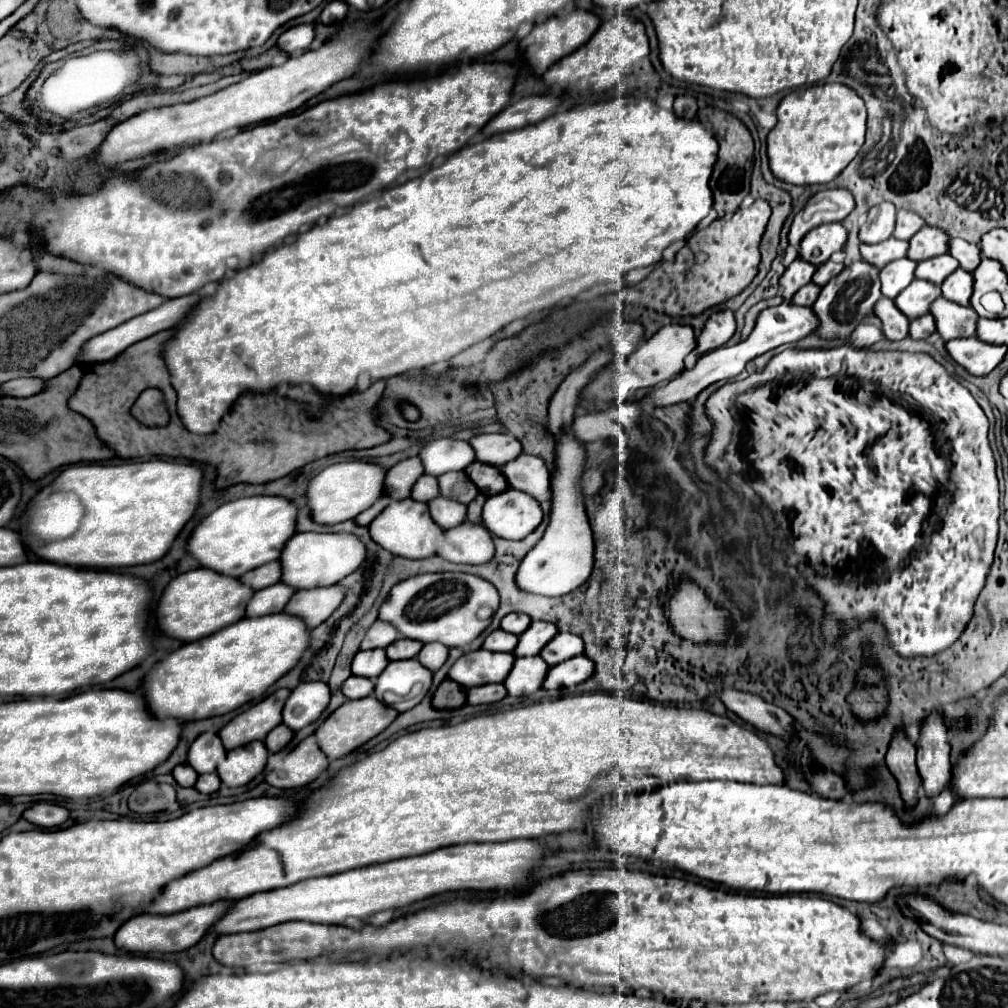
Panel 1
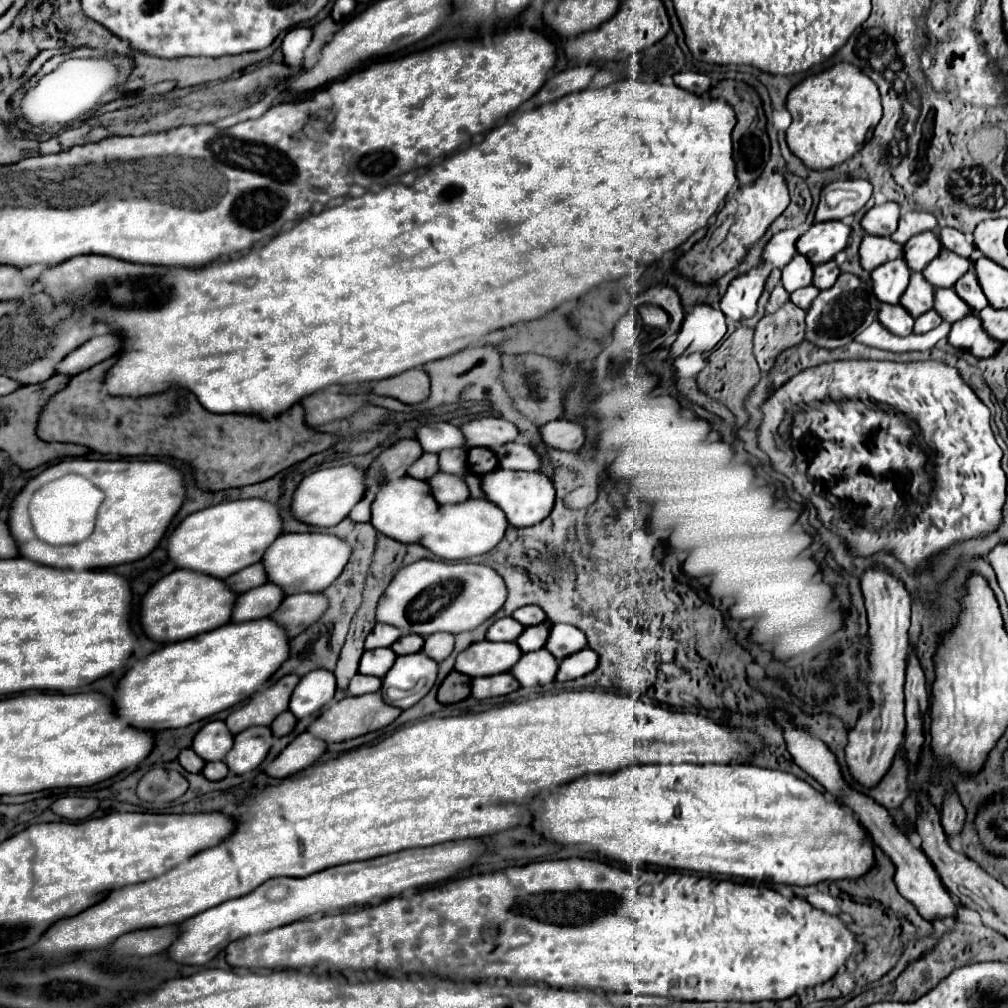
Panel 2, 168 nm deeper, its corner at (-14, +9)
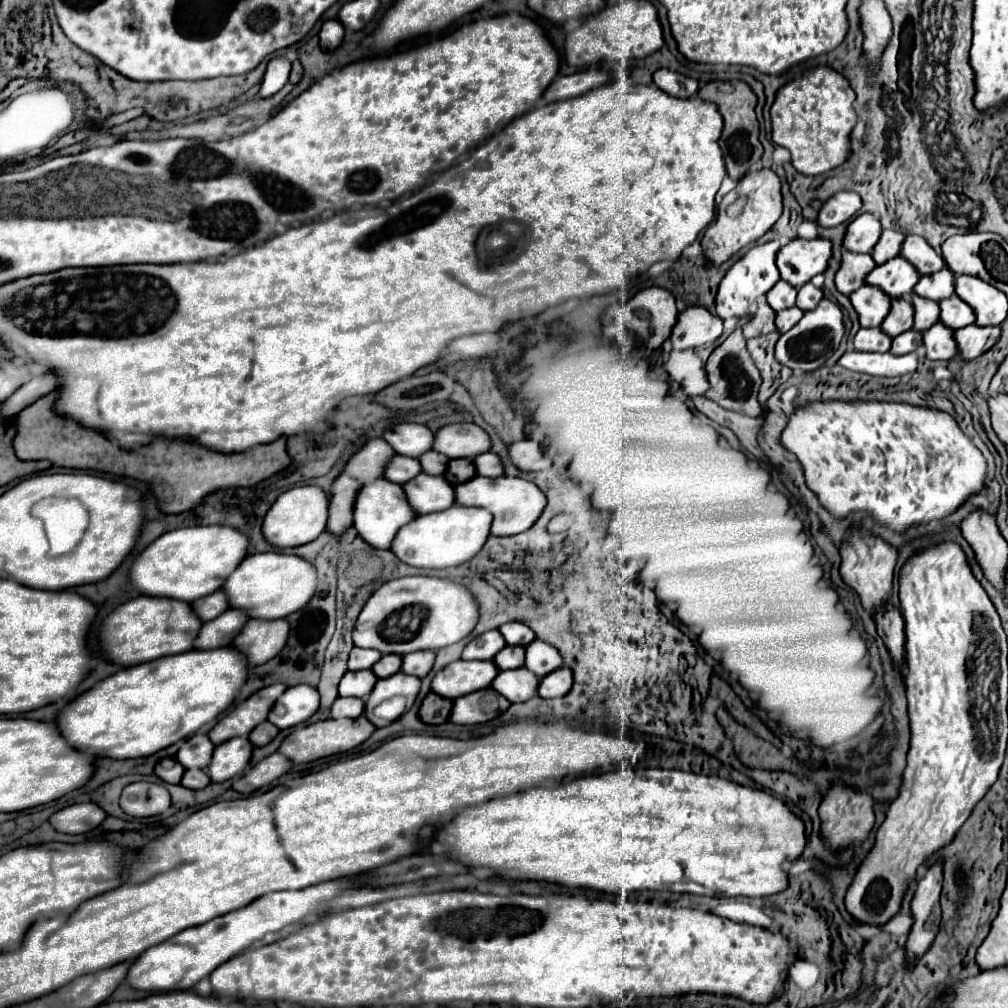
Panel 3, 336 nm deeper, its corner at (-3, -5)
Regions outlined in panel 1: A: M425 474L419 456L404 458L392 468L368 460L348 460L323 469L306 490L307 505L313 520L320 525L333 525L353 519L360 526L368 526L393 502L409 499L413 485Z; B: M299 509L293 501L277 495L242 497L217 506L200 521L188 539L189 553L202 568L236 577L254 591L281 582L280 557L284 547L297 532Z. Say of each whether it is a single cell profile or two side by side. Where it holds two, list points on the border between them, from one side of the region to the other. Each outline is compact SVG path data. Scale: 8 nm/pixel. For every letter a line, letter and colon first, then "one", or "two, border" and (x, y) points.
A: two, border (389, 468), (385, 474), (381, 496), (353, 519)
B: two, border (279, 560), (271, 560), (249, 569), (239, 579)

